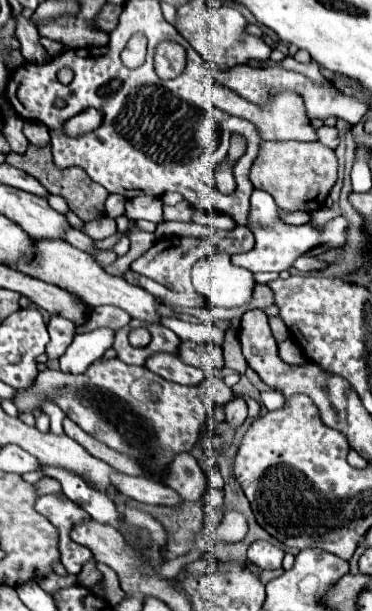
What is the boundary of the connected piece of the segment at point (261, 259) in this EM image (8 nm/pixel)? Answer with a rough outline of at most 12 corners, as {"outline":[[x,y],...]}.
{"outline":[[253,189],[255,247],[233,265],[281,273],[301,255],[347,241],[349,221],[285,225],[265,191]]}

